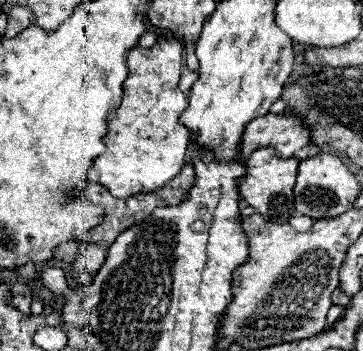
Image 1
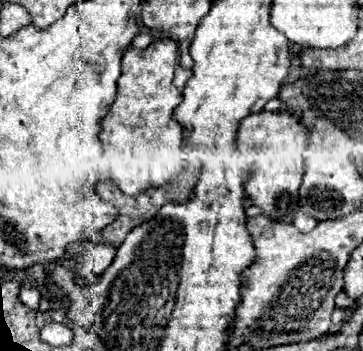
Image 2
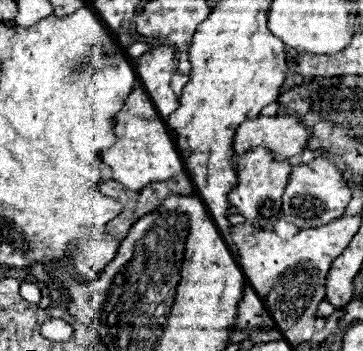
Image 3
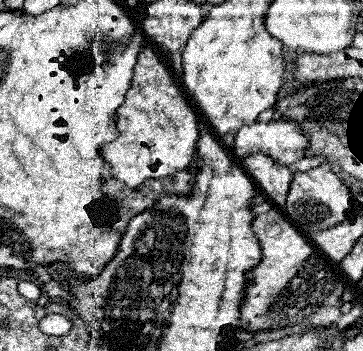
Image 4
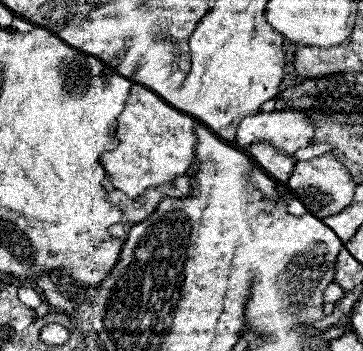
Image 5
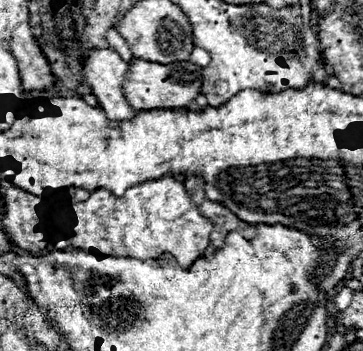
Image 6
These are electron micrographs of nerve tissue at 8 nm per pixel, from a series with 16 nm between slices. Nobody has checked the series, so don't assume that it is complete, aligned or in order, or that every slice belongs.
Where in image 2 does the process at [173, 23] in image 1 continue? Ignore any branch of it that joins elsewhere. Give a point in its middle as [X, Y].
[179, 11]

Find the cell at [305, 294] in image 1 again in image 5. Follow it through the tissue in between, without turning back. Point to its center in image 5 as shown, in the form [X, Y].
[282, 284]

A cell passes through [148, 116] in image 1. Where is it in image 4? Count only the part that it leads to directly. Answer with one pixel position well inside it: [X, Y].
[159, 132]

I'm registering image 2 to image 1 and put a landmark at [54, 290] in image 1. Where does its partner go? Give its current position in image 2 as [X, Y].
[62, 287]

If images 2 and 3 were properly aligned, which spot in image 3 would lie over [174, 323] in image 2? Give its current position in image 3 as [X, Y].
[172, 321]

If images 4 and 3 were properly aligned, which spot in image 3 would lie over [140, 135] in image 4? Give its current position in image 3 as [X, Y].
[138, 140]

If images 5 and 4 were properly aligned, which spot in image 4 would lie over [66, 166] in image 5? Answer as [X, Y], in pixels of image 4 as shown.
[65, 160]

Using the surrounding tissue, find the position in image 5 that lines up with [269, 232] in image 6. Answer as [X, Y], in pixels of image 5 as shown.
[114, 248]

